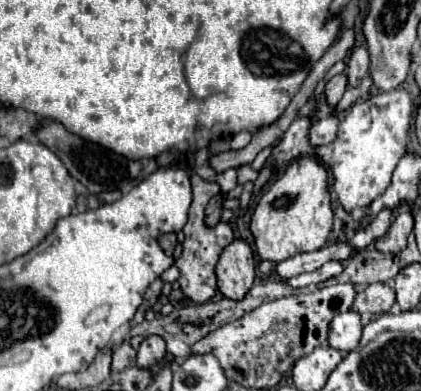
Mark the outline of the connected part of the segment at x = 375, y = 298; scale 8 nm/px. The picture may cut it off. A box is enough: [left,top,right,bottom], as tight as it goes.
[352,284,396,314]

